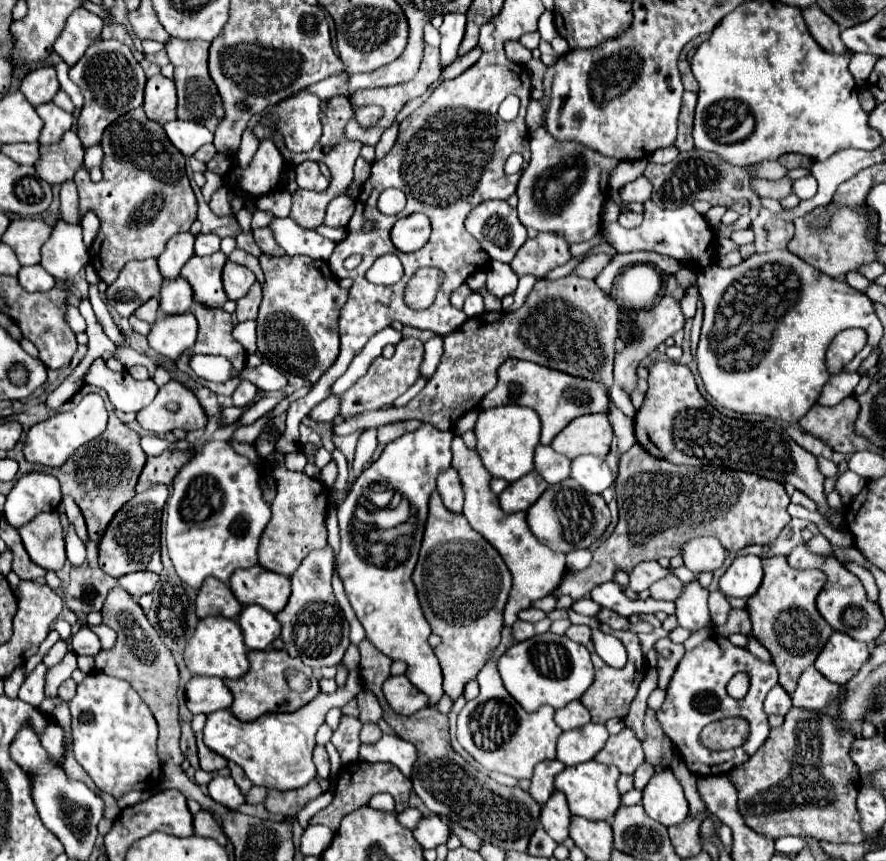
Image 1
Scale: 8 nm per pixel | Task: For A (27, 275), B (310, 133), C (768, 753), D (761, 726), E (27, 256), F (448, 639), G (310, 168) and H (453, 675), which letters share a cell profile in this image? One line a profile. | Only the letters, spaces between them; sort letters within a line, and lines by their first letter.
A
B
C
D
E
F H
G

